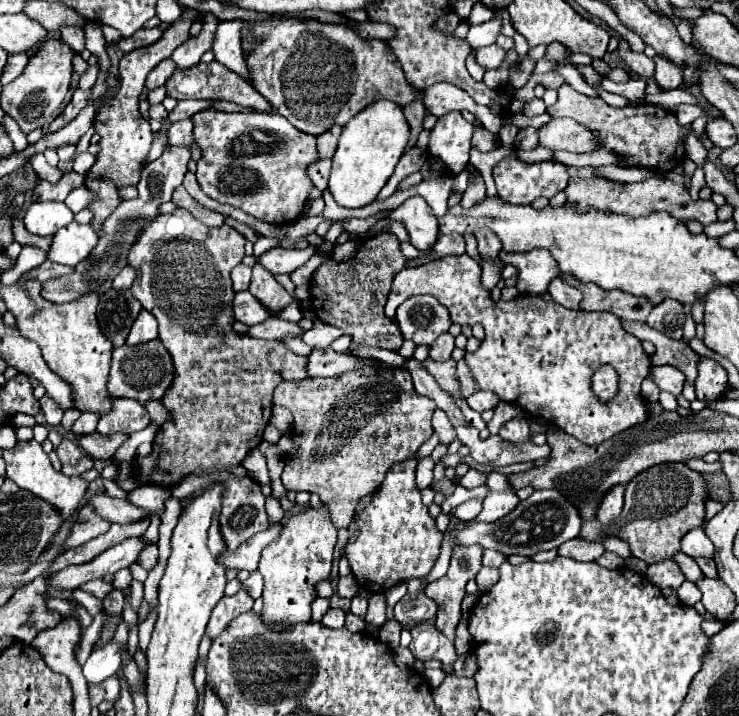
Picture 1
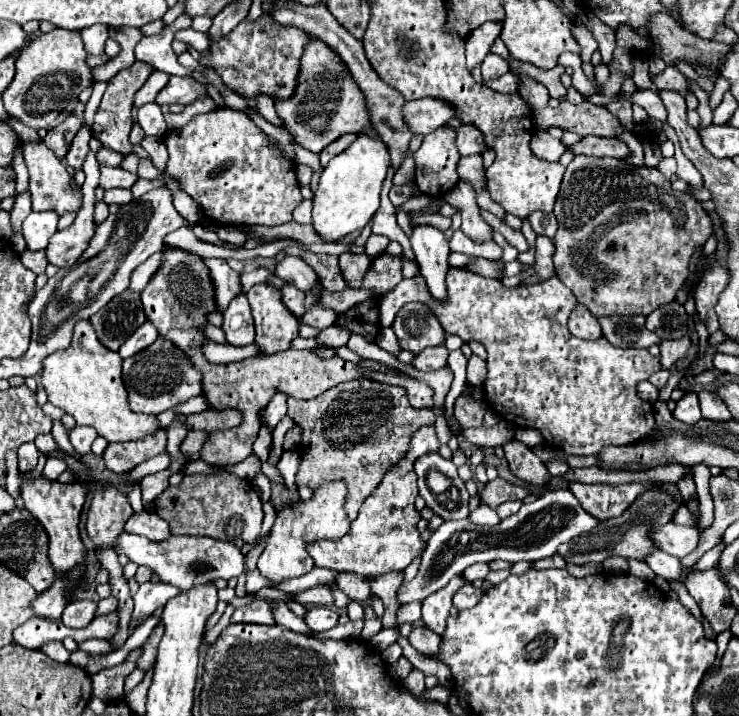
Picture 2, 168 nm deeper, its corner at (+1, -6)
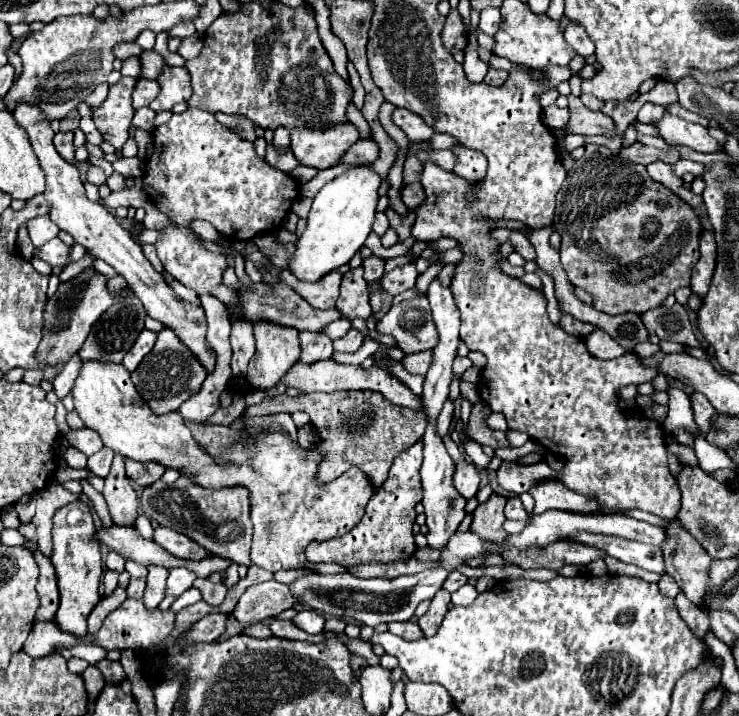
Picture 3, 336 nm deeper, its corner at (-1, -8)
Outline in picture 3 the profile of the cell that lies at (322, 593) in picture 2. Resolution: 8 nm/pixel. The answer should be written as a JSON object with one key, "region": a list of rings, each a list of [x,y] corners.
{"region":[[[270,580],[270,582],[250,586],[242,594],[234,610],[234,616],[244,624],[252,624],[262,620],[264,616],[276,616],[282,610],[294,608],[294,606],[302,606],[302,604],[296,596],[292,596],[290,586]]]}

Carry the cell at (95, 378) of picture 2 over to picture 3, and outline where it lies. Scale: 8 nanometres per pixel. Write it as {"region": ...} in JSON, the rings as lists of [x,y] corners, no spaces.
{"region":[[[98,360],[82,362],[70,396],[84,426],[96,430],[102,436],[104,446],[116,452],[102,492],[116,526],[134,526],[140,506],[136,490],[124,474],[124,456],[138,462],[154,460],[166,468],[176,468],[212,488],[244,484],[252,492],[254,540],[250,560],[270,572],[278,572],[280,568],[304,568],[304,548],[308,542],[336,538],[350,532],[364,516],[364,508],[374,494],[368,476],[360,468],[350,468],[340,478],[326,484],[316,482],[314,474],[320,464],[320,452],[310,448],[306,450],[306,458],[302,458],[304,454],[300,454],[292,446],[292,440],[280,432],[268,430],[254,440],[246,428],[232,430],[230,426],[204,426],[182,420],[178,412],[162,416],[152,414],[136,392],[130,372],[124,370],[122,364],[104,364]]]}

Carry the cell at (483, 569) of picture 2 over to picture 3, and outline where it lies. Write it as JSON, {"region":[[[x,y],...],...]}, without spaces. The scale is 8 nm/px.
{"region":[[[454,572],[454,576],[444,582],[444,588],[446,588],[448,592],[454,592],[454,590],[458,590],[458,588],[464,586],[464,584],[468,584],[468,576],[464,576],[462,572]]]}

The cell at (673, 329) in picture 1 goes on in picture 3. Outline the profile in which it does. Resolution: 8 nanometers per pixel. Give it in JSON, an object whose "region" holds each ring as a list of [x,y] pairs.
{"region":[[[674,304],[672,308],[660,306],[642,314],[642,322],[650,334],[656,334],[660,340],[680,342],[686,346],[698,346],[694,336],[694,328],[688,316],[688,310],[682,304]]]}

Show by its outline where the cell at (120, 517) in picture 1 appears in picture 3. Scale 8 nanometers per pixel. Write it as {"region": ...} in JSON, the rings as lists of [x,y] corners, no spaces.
{"region":[[[156,526],[154,528],[154,542],[158,546],[162,546],[164,550],[172,552],[174,556],[180,556],[180,558],[200,560],[200,556],[208,556],[208,552],[204,548],[200,548],[200,544],[190,540],[186,534],[176,532],[174,528]]]}

